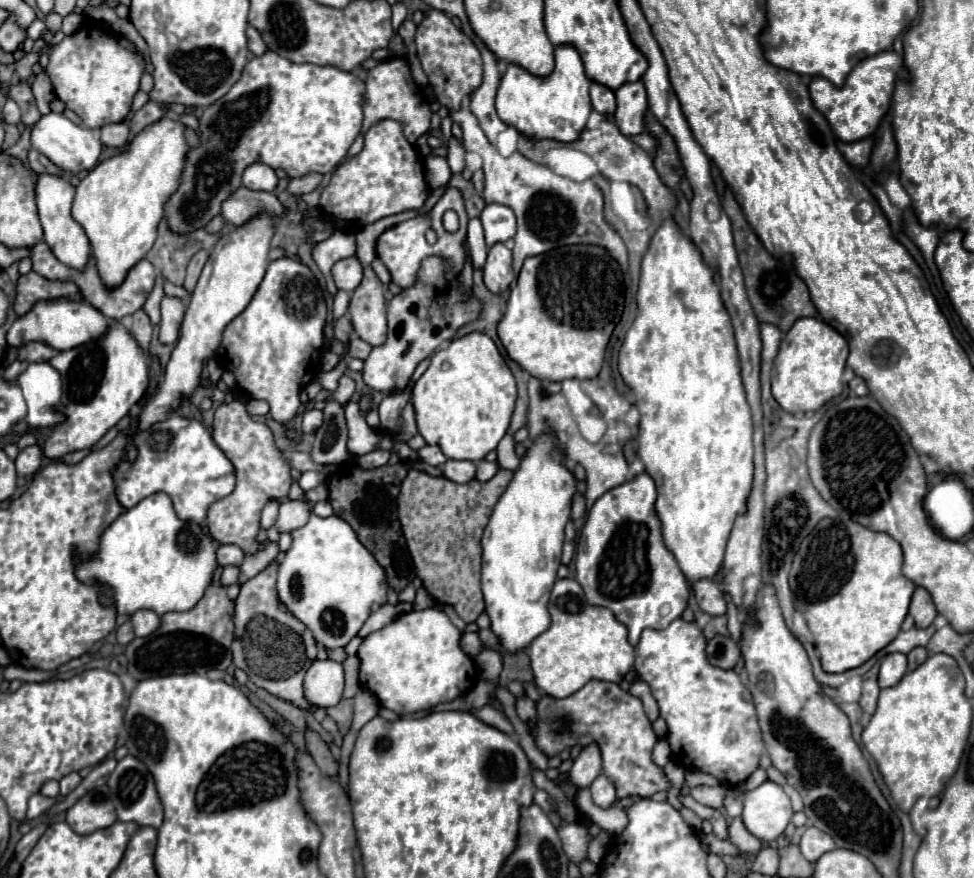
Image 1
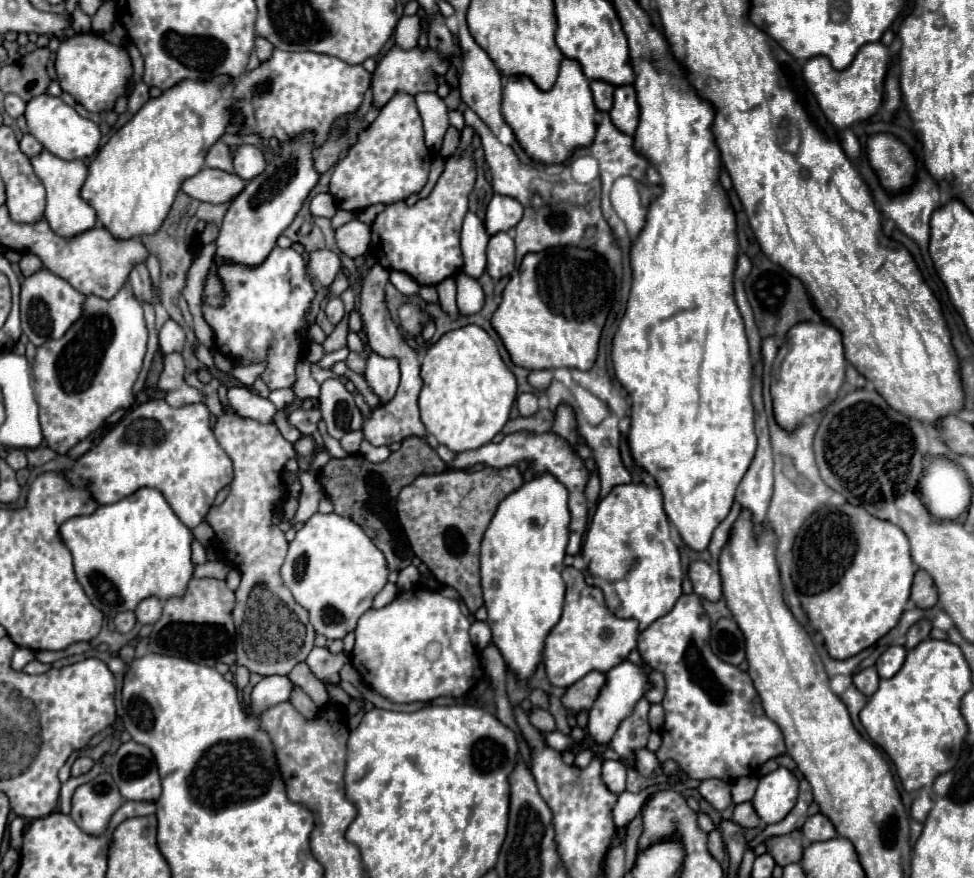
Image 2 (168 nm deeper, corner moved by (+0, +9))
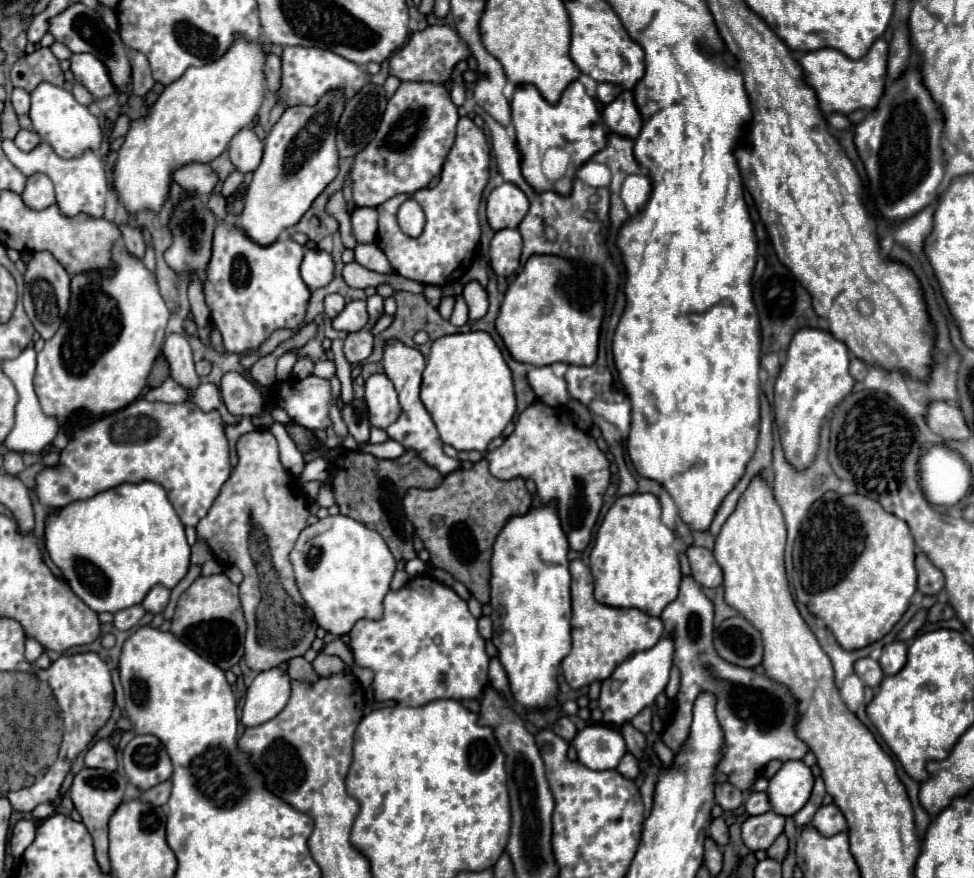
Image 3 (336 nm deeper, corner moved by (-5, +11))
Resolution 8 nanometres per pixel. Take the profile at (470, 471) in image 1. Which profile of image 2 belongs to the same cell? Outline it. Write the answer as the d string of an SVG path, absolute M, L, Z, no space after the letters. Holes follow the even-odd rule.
M516 432L516 434L508 434L504 436L504 440L500 444L486 444L486 446L480 446L476 450L466 450L466 452L460 452L454 456L454 462L450 462L448 466L450 468L456 468L456 470L466 470L474 464L480 464L484 462L486 466L492 466L492 468L504 468L504 466L512 466L512 464L518 464L522 460L532 460L532 468L536 472L550 472L554 474L566 488L568 488L568 506L570 506L570 542L568 542L568 548L566 552L568 554L578 554L580 552L580 546L582 546L582 536L586 532L586 522L588 522L588 510L584 506L584 486L588 482L588 472L584 468L584 462L574 454L574 450L570 446L560 446L556 434L552 432L546 432L546 434L530 434L530 432Z

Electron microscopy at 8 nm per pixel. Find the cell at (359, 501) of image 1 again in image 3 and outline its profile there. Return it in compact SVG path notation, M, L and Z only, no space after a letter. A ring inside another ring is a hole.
M345 450L335 462L331 462L331 486L333 494L337 500L337 506L341 508L341 514L351 516L353 520L377 530L387 546L391 548L393 556L397 560L411 560L415 558L413 550L413 526L407 524L403 510L401 510L401 500L409 488L437 488L443 480L443 476L427 466L415 452L405 452L397 460L379 460L373 454L365 452L355 452L355 450Z

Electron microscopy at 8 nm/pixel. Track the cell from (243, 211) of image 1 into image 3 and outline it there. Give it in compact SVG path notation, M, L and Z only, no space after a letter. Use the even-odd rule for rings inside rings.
M191 162L177 168L171 178L185 190L195 190L197 194L211 194L217 184L217 174L209 164Z

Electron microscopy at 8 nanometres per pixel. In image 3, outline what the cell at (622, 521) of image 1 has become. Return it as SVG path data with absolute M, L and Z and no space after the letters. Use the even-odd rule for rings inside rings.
M631 494L621 496L609 508L605 520L601 522L595 538L595 546L591 550L591 572L595 578L595 598L613 608L639 608L649 616L659 616L667 604L675 600L679 594L681 570L677 550L673 548L675 534L661 522L661 504L653 494Z

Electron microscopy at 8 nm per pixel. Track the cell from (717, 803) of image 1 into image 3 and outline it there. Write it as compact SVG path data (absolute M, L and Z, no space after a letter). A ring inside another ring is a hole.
M729 782L717 784L717 786L715 786L715 802L717 802L723 810L731 812L731 810L735 810L735 808L739 808L739 806L743 804L743 794L741 794L739 788L735 788L735 786L729 784Z

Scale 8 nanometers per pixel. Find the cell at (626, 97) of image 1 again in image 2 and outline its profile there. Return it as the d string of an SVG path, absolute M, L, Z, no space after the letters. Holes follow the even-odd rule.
M632 84L618 86L614 92L614 106L610 110L610 118L618 130L624 134L634 134L638 126L638 102L636 102L636 90Z

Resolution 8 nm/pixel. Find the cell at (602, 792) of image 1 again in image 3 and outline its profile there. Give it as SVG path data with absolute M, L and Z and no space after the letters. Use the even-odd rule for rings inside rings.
M627 752L623 758L621 758L621 762L619 762L619 766L617 766L617 772L621 772L625 778L629 778L629 780L635 780L637 776L639 776L639 760L631 754L631 752Z

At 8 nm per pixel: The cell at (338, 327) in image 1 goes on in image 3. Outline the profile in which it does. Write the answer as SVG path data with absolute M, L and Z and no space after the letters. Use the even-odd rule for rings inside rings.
M329 294L329 296L325 296L325 314L327 314L329 318L335 318L343 308L345 308L343 296L339 296L339 294Z

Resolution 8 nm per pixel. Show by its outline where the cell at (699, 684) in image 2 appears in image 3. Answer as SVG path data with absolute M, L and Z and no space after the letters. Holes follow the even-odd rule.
M683 576L679 596L661 612L665 624L665 636L675 638L673 664L681 670L681 690L675 702L673 720L663 730L663 742L677 752L689 736L693 720L693 702L701 692L713 692L717 696L717 718L725 732L725 754L717 770L729 776L743 794L749 792L759 778L761 770L771 760L801 760L809 748L797 738L797 700L779 682L757 674L755 670L735 666L723 660L713 648L713 604L703 594L701 586L691 576Z

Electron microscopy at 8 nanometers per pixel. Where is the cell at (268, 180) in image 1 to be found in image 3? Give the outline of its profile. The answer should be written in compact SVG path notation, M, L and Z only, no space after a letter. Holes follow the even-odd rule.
M251 128L239 130L229 144L231 162L241 172L253 172L263 158L263 142Z

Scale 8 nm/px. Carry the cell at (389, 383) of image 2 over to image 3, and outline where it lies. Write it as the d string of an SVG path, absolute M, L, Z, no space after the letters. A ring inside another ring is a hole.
M373 374L365 382L365 404L371 428L385 430L399 418L399 400L391 380L385 374Z

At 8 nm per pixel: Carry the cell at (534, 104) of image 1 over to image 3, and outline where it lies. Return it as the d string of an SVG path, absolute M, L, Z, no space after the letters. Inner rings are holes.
M579 80L569 84L569 88L563 92L563 96L557 104L547 104L545 98L539 94L539 90L531 84L517 86L513 102L511 102L511 118L513 118L513 126L515 126L515 134L517 134L517 146L519 146L519 152L523 158L521 170L523 170L527 184L531 184L531 188L535 188L535 192L555 190L561 196L569 196L573 190L575 172L593 154L603 150L607 144L607 130L603 128L603 122L599 120L601 116L599 116L597 102L595 102L595 98L591 98L585 92L585 86ZM553 146L563 148L571 154L571 166L559 182L549 182L541 170L543 154L547 152L547 148L553 148Z

